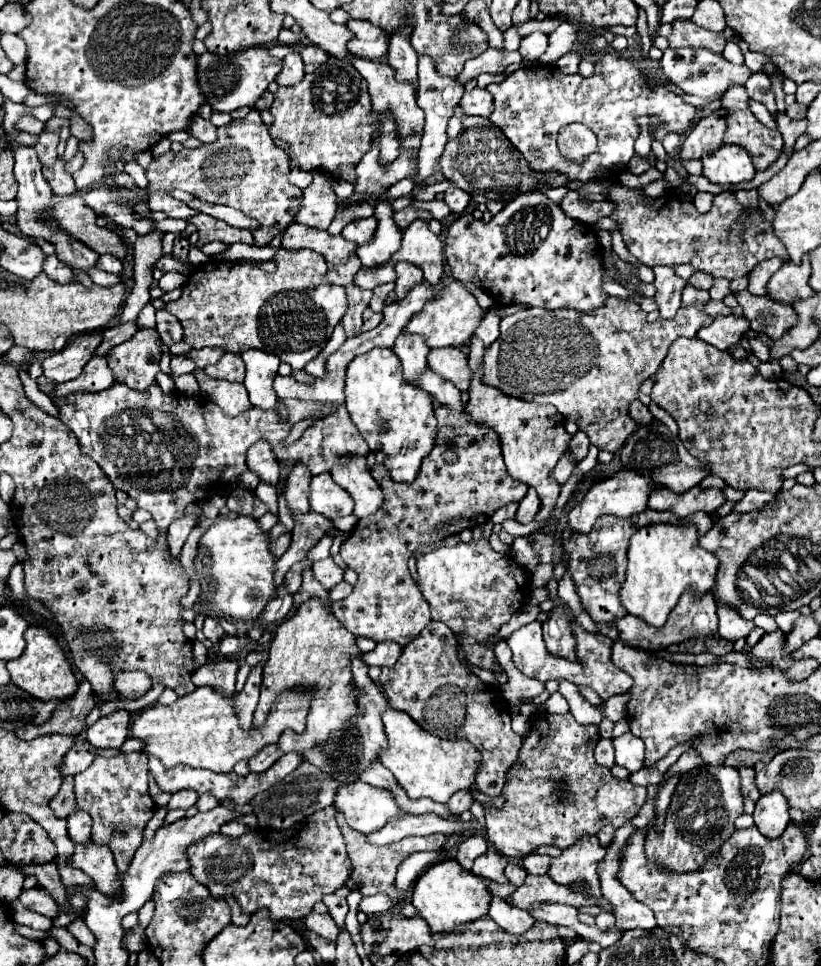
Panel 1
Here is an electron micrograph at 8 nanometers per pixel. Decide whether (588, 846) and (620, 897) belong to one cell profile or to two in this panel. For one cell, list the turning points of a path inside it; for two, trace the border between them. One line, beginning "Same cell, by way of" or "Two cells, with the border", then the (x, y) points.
Two cells, with the border (607, 849), (607, 854), (604, 856), (599, 867), (599, 883), (602, 896), (611, 904), (611, 912)

